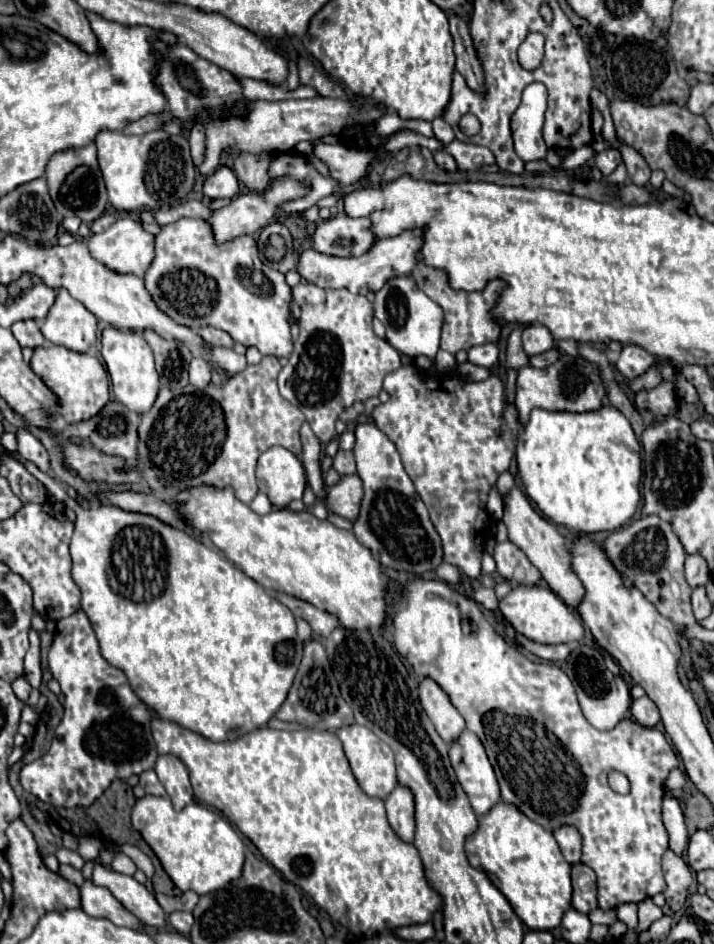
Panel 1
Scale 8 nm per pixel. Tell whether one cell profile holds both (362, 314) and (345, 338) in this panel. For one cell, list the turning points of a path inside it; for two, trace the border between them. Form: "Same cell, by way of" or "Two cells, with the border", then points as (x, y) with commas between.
Same cell, by way of (355, 331)

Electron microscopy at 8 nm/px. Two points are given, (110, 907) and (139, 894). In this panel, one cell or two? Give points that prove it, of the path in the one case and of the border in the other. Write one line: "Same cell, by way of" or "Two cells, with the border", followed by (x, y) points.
Two cells, with the border (91, 880), (95, 885), (109, 889), (121, 902), (121, 905), (141, 922), (145, 930)

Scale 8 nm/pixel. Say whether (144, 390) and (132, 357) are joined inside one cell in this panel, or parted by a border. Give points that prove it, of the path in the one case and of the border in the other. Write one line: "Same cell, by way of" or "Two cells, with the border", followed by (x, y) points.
Same cell, by way of (134, 376)

